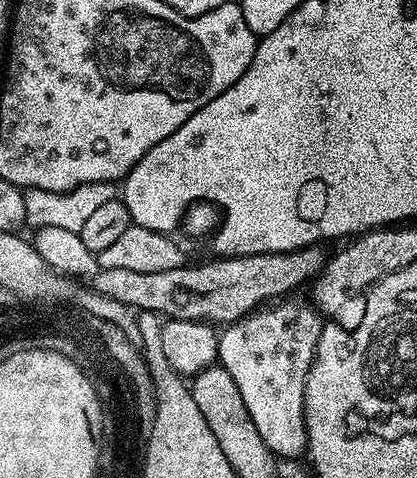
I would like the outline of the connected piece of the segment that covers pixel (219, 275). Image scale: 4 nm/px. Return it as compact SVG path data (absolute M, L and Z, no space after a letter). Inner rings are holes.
M310 244L291 252L223 256L213 258L207 264L191 263L176 270L160 270L157 274L99 268L92 277L92 287L138 312L157 312L171 320L204 320L215 326L225 326L275 298L289 297L293 293L290 291L300 287L305 280L313 281L327 263L328 252L324 249L322 244Z

